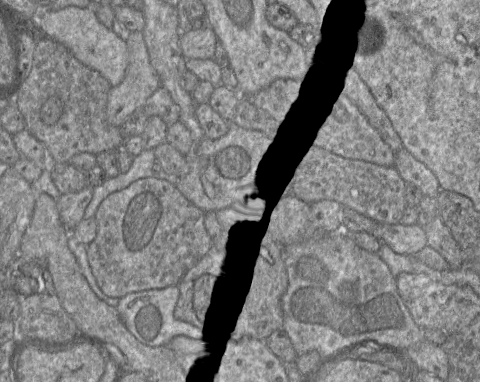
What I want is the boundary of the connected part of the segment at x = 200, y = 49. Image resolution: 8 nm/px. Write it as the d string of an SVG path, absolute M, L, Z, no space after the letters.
M212 28L190 29L180 36L180 48L185 59L214 59L217 42Z

